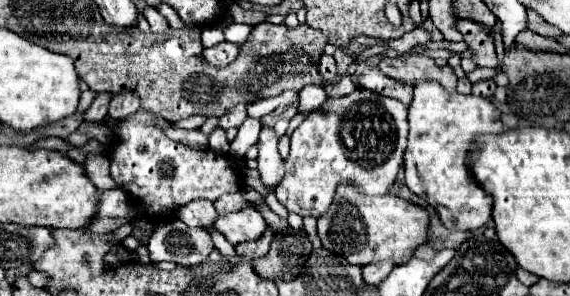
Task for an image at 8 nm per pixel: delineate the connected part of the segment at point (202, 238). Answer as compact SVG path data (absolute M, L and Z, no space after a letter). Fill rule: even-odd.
M171 218L159 224L149 242L151 262L177 262L177 264L201 264L213 250L211 236L203 228L189 228L181 220Z

